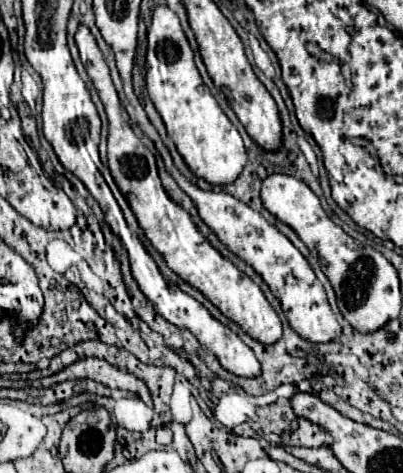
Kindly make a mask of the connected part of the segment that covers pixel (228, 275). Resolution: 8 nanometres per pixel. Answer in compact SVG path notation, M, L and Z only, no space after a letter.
M79 25L77 35L75 35L81 61L87 69L87 75L91 77L101 103L107 111L109 119L109 139L107 139L107 159L109 159L109 171L125 195L131 211L137 217L139 227L143 229L145 237L151 241L151 245L163 255L167 267L175 271L185 283L201 291L225 317L235 321L249 337L271 345L281 337L281 319L265 299L263 291L259 285L255 285L245 273L241 273L229 259L223 259L219 251L215 251L207 239L197 231L195 223L191 221L189 213L179 207L175 201L169 199L169 195L163 191L157 167L155 167L155 157L153 153L137 139L129 123L123 121L121 117L121 103L117 97L117 91L113 87L113 81L109 77L109 67L103 59L101 49L95 43L95 37L85 25Z

